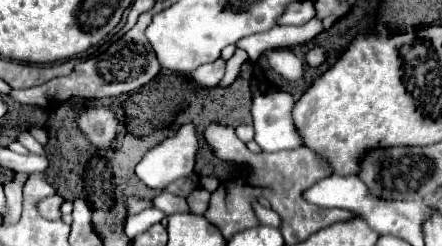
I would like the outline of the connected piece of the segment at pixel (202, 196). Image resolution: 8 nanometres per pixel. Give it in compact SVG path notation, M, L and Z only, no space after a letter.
M197 188L195 192L191 192L187 196L187 204L189 204L189 212L193 214L205 214L205 210L209 208L209 192L203 188Z

